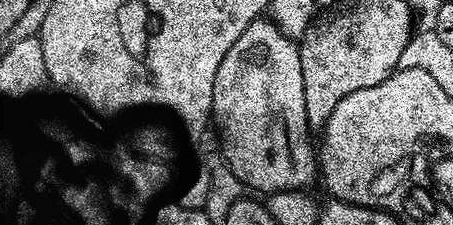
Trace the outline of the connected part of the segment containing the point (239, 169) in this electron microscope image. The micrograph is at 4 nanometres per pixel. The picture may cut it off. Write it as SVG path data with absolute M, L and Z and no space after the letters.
M261 17L255 19L250 25L246 25L242 37L238 37L238 41L234 41L234 45L230 45L230 53L226 53L226 57L222 57L222 65L218 65L218 77L214 77L214 101L212 102L212 113L214 123L220 126L220 139L224 142L222 154L224 162L235 175L240 178L241 184L245 188L253 187L256 191L264 191L263 193L271 193L273 191L295 191L297 189L307 188L308 182L318 175L318 163L314 158L314 151L307 147L307 135L310 134L308 119L304 114L298 113L298 88L302 85L302 61L300 60L300 48L294 42L293 36L286 35L284 31L273 23L271 18Z

